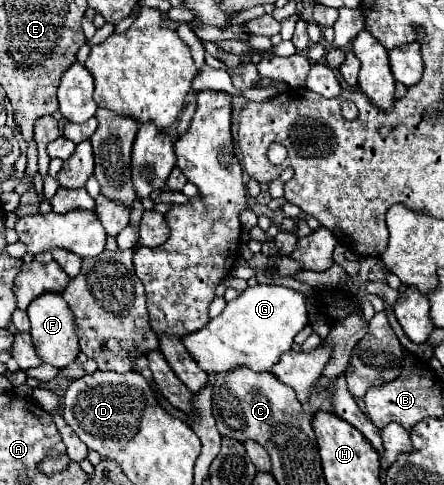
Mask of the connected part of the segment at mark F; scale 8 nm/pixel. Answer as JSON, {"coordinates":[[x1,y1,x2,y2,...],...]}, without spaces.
{"coordinates":[[43,294,41,298,35,298,29,308,27,308,29,320,31,320,31,338,33,338,33,346,35,352,39,354,39,358,45,364,55,366,57,370,67,368,79,354,79,342,75,336,75,318,69,312,67,302,63,300,61,294]]}

